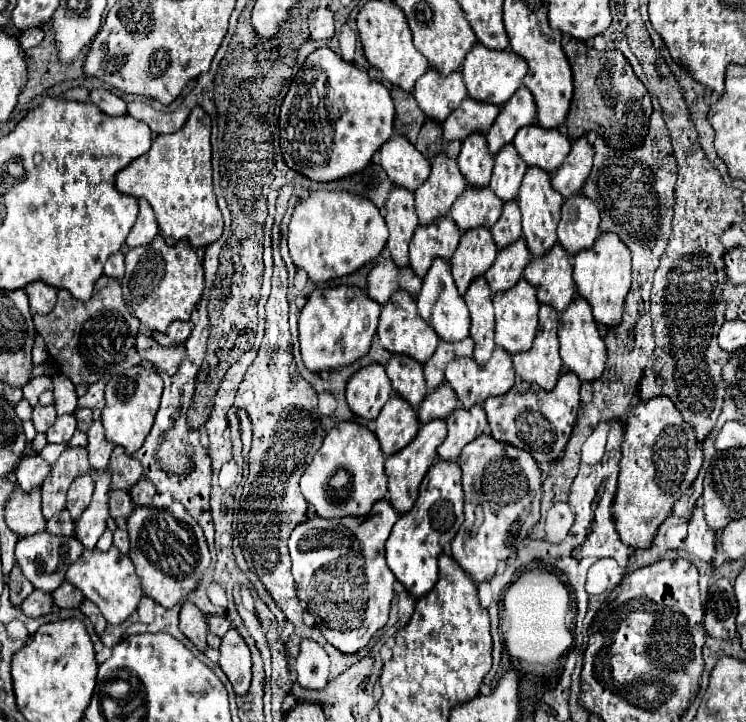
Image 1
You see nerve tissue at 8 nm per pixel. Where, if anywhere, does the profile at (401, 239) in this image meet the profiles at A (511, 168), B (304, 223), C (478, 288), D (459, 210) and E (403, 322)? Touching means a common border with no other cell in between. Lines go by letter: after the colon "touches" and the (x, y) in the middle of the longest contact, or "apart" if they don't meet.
A: apart
B: touches (386, 227)
C: apart
D: apart
E: apart

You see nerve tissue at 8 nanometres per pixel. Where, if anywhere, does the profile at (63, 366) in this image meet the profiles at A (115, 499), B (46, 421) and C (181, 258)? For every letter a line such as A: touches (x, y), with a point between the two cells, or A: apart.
A: apart
B: apart
C: touches (127, 304)

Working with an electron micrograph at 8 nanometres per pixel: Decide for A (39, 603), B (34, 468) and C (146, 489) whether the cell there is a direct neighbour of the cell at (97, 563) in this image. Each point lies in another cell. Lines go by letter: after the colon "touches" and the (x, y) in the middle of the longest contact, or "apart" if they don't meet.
A: apart
B: apart
C: apart

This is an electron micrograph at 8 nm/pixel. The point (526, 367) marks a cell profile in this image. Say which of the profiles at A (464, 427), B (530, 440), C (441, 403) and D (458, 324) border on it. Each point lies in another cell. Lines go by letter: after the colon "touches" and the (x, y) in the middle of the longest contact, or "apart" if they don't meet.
A: apart
B: touches (553, 387)
C: apart
D: apart

